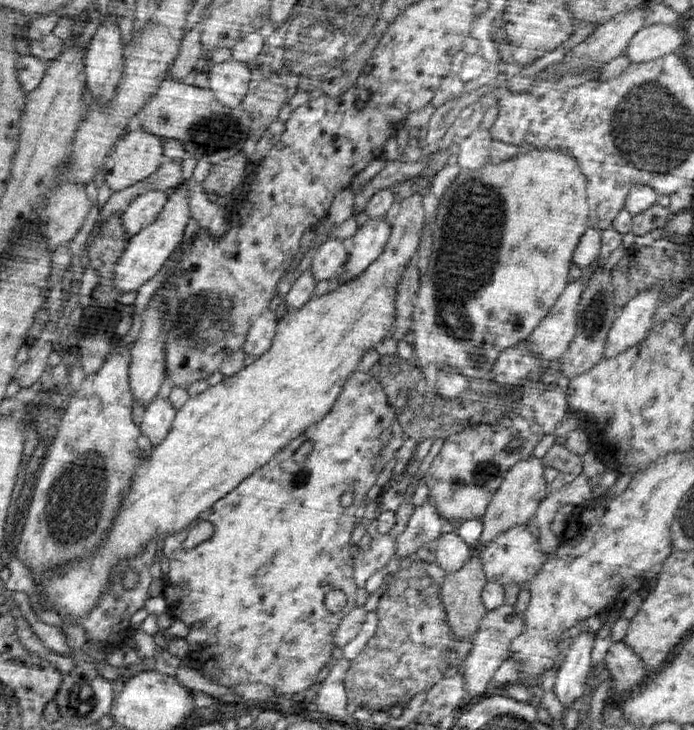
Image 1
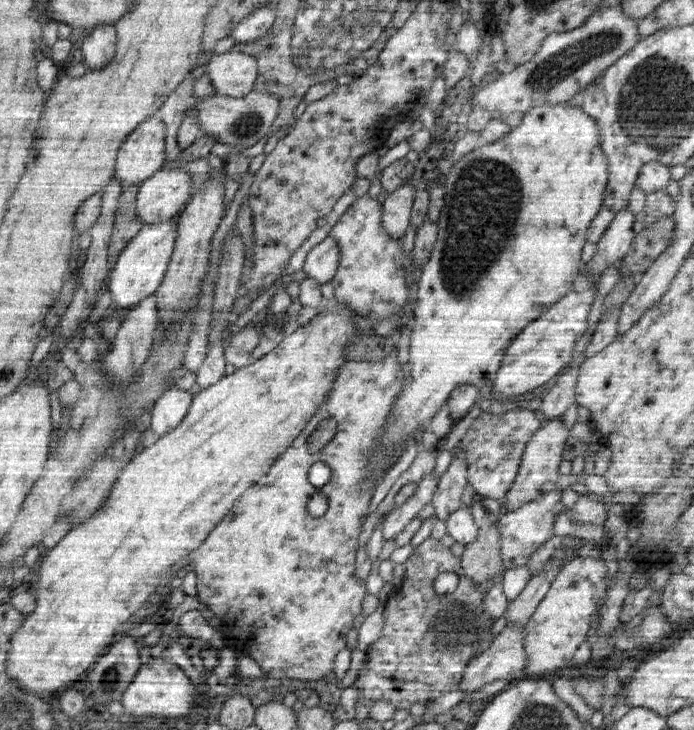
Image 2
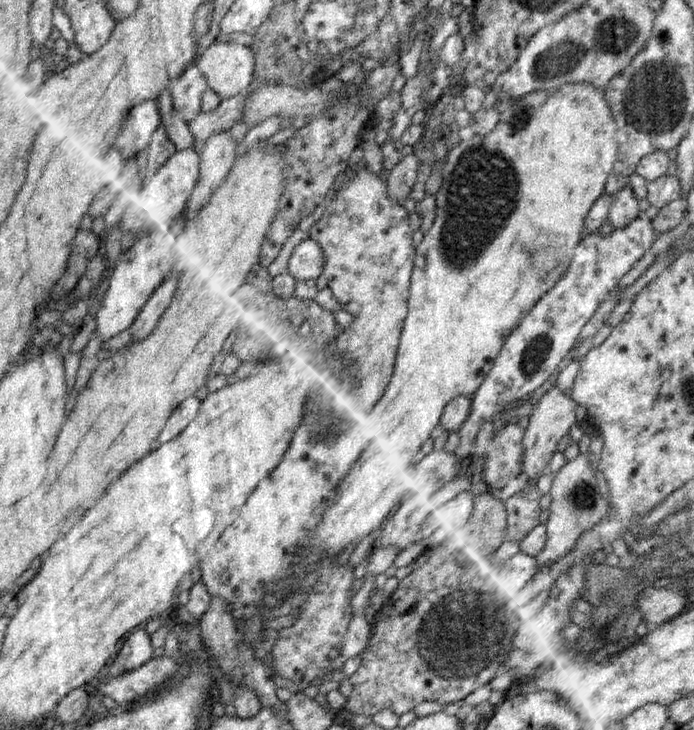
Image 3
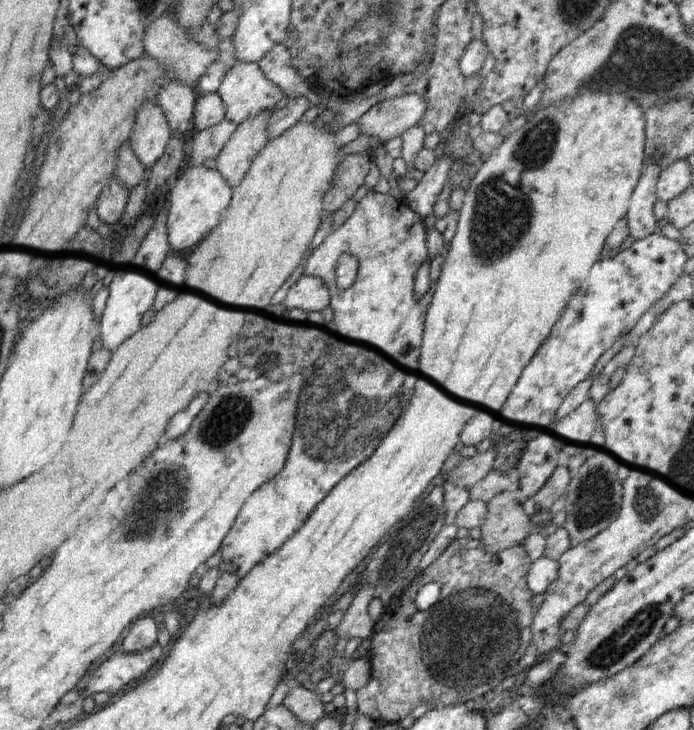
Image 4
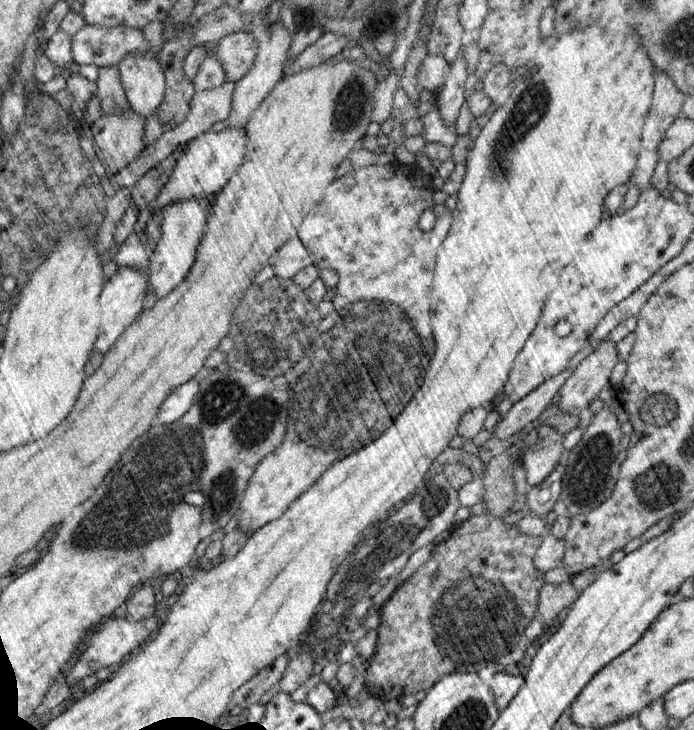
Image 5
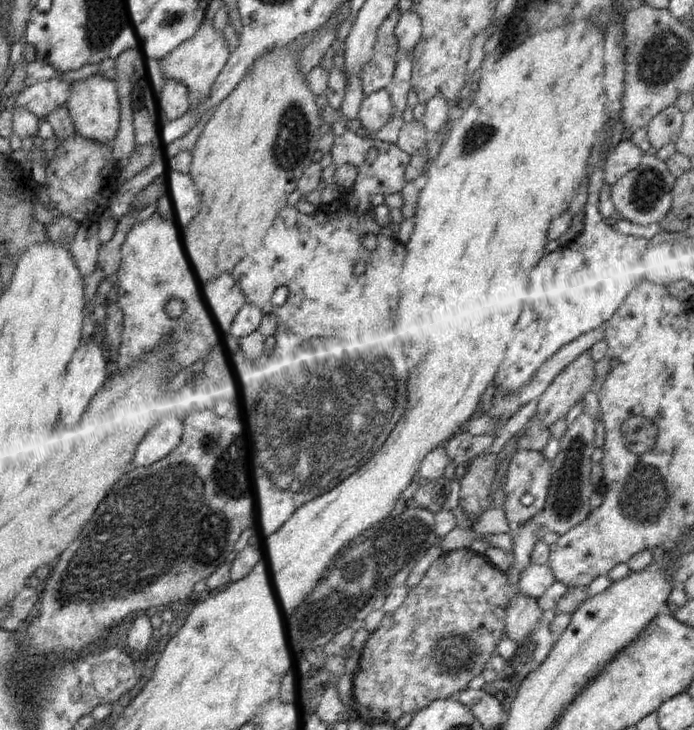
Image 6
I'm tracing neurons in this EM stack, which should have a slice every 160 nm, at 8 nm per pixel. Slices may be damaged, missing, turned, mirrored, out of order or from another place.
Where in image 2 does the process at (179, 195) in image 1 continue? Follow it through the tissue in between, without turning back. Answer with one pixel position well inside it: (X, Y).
(138, 274)

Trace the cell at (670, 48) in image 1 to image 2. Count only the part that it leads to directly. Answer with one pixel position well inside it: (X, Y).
(678, 11)

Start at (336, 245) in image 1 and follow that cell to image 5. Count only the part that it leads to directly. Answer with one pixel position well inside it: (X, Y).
(288, 262)

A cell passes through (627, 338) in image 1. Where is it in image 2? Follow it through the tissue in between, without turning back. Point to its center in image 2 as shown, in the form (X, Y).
(688, 221)

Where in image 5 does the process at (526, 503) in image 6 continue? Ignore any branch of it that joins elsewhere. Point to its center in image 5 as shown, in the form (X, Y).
(539, 461)

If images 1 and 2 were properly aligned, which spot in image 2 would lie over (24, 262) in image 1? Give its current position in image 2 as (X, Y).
(34, 264)

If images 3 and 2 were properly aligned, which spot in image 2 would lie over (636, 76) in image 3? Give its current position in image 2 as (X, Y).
(641, 81)

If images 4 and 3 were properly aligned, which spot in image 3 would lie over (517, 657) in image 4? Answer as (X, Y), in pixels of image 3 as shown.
(513, 654)

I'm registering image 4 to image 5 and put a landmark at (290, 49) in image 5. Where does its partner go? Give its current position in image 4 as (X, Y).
(290, 83)

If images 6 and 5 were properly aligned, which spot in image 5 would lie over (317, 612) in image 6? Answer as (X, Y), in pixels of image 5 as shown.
(345, 572)

